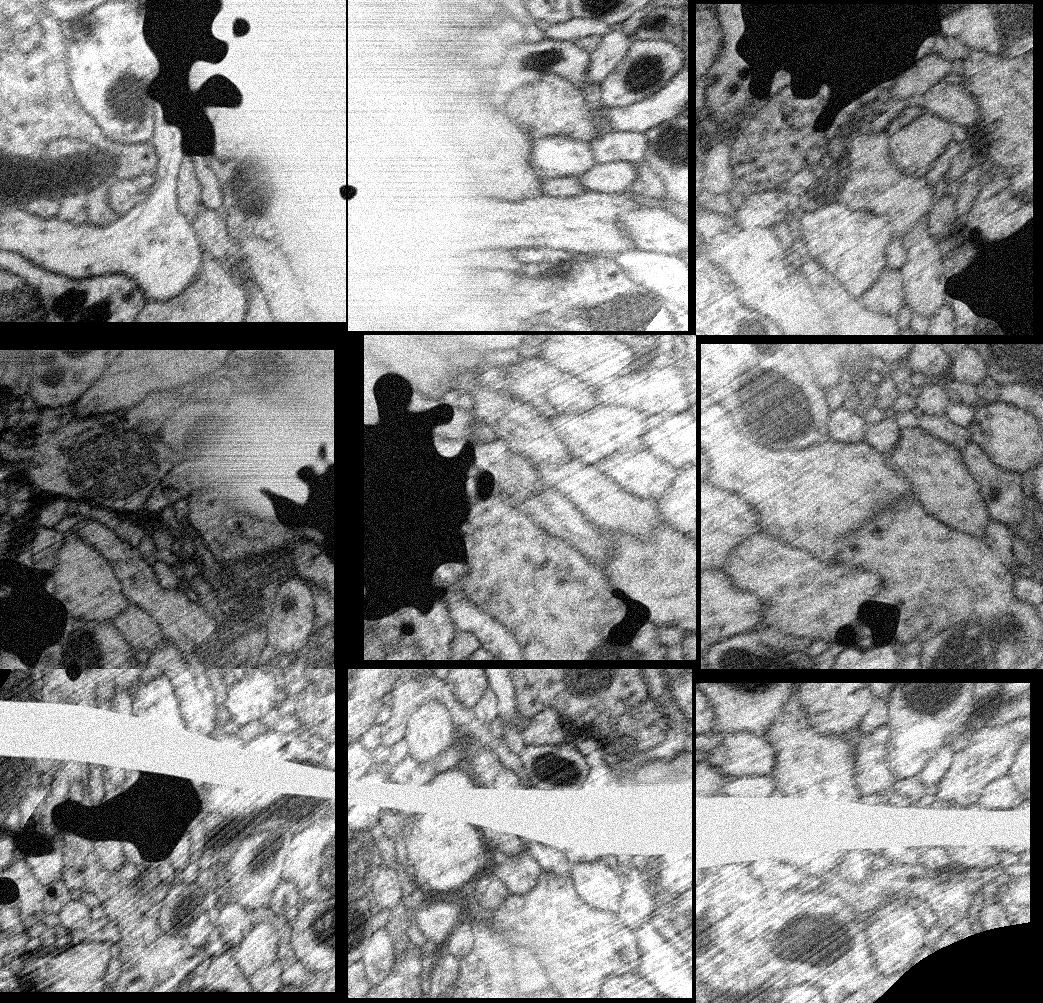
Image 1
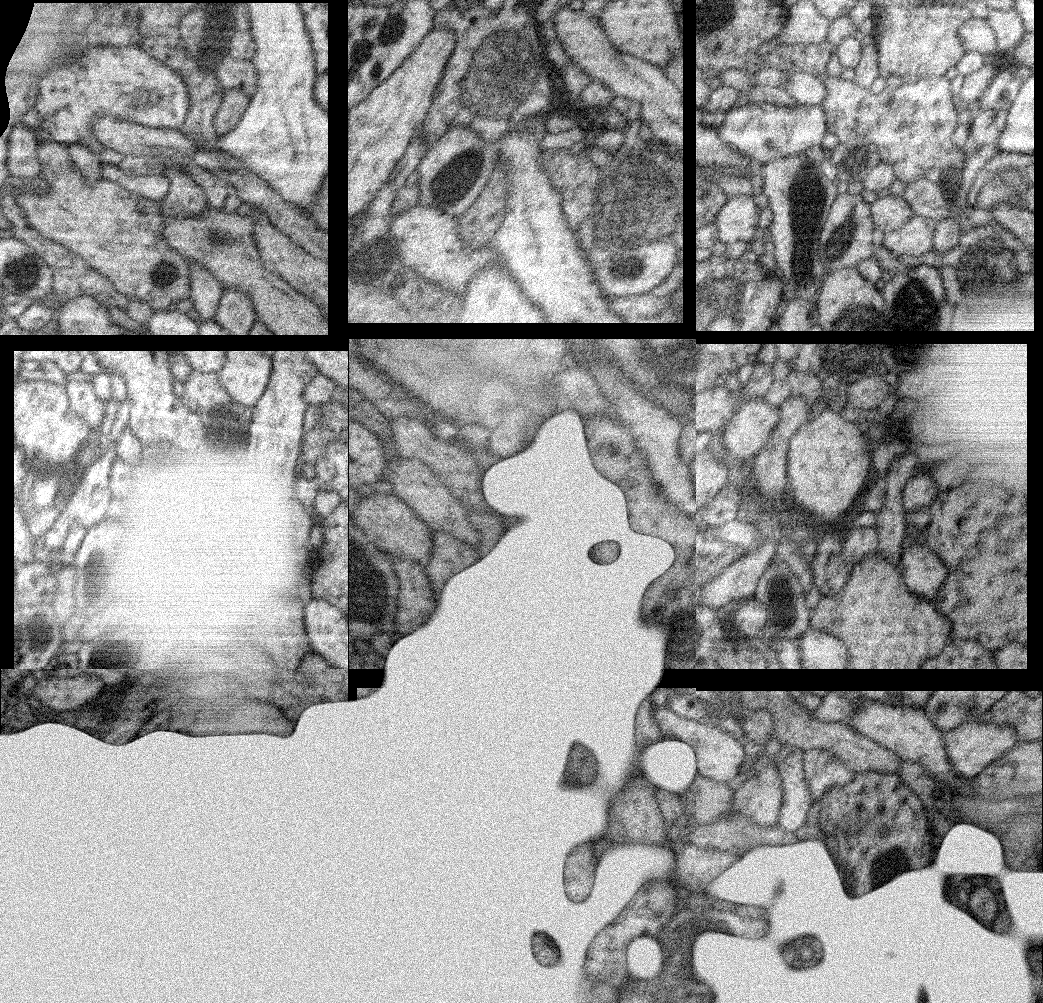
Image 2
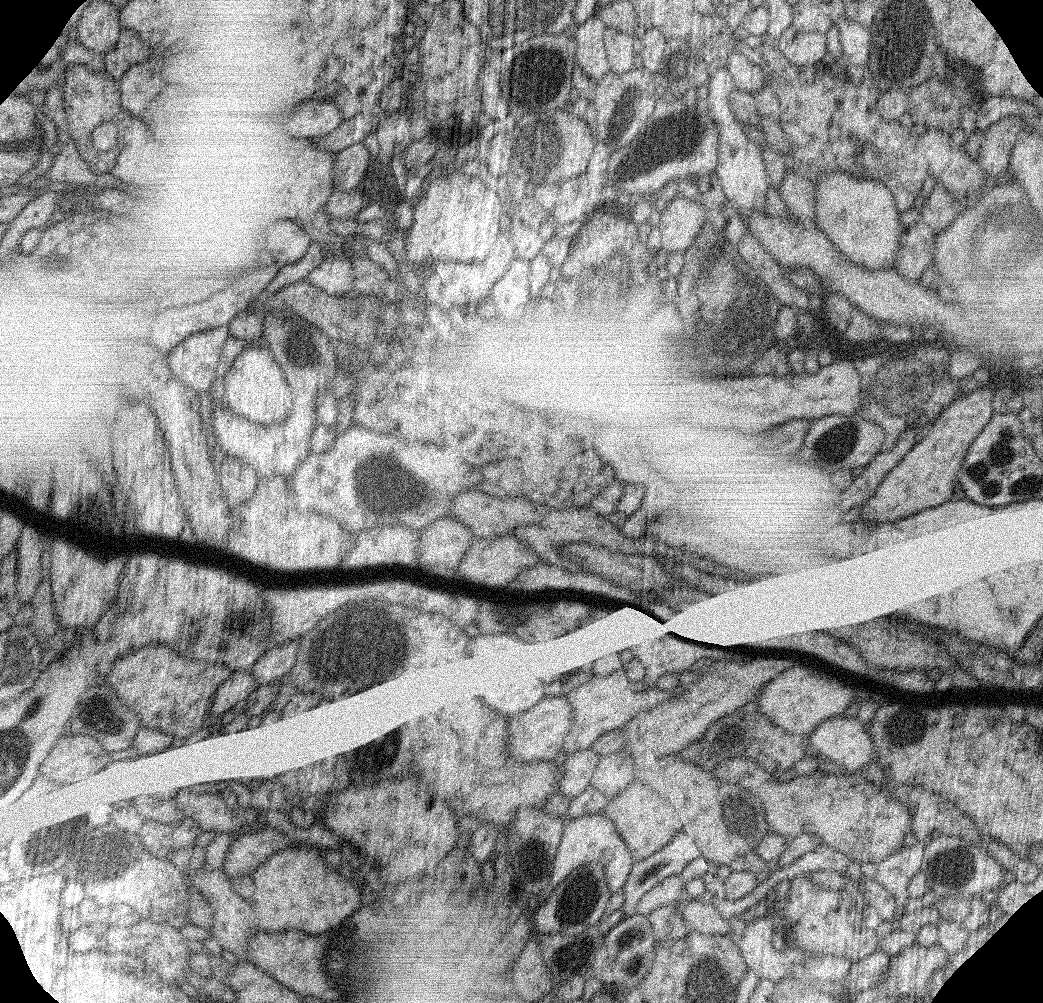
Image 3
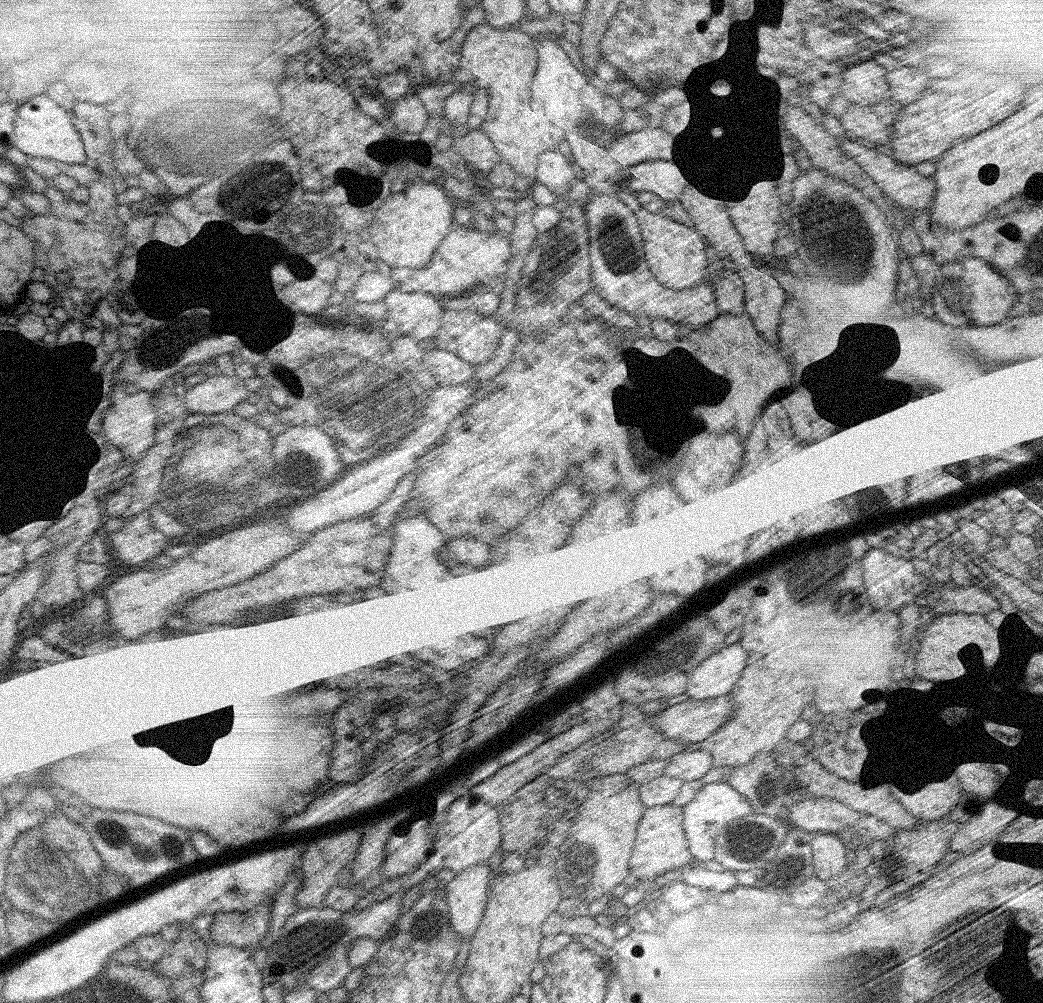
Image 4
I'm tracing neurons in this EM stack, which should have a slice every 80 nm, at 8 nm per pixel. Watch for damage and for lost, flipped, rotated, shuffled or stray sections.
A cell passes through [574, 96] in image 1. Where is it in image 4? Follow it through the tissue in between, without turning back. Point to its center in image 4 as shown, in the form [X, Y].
[658, 849]

